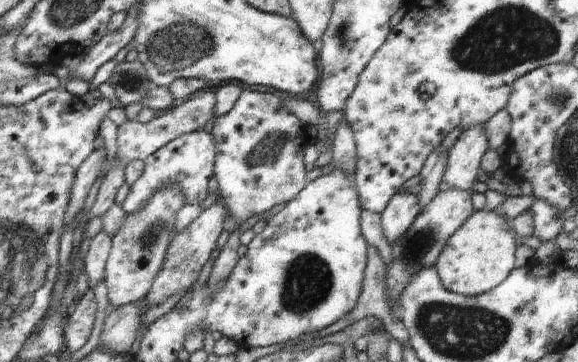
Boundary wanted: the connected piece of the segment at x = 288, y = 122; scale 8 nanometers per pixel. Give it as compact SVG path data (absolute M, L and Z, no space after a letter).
M246 89L240 93L236 104L224 116L216 118L210 127L216 149L213 173L219 184L220 196L229 214L239 220L239 225L230 232L227 243L215 260L207 280L209 289L220 289L238 262L238 228L251 216L278 204L288 204L307 185L303 151L308 144L314 143L307 129L283 105L278 94Z

